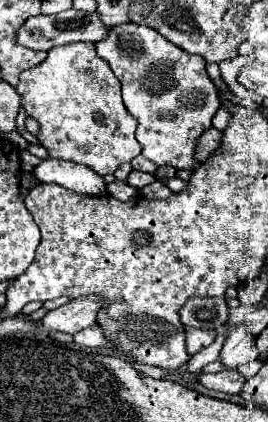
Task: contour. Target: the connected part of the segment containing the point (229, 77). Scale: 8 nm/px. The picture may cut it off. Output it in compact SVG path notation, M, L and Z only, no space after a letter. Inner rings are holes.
M235 56L233 60L223 60L221 64L219 64L219 68L221 68L221 78L223 78L223 82L229 86L229 90L235 94L235 96L241 96L243 92L245 92L245 88L241 86L241 82L237 80L237 74L239 74L239 70L245 66L249 62L249 58L247 56Z

